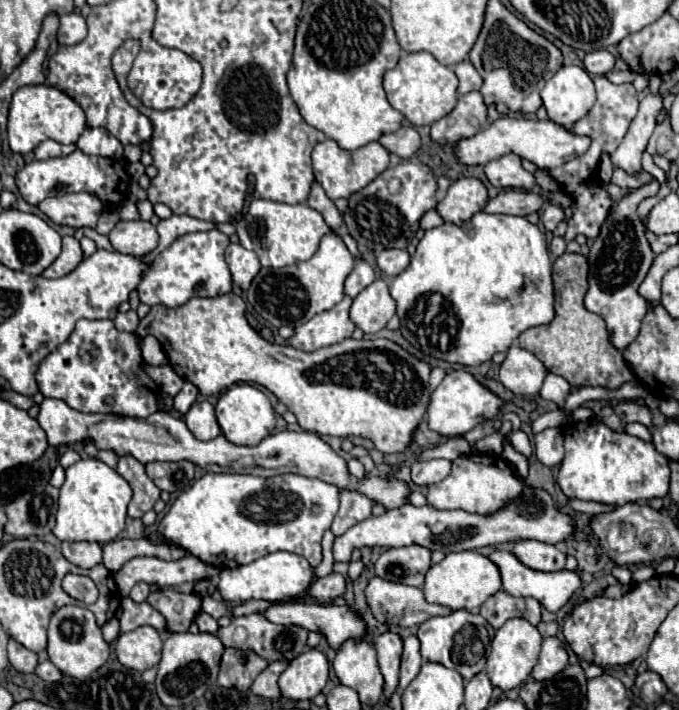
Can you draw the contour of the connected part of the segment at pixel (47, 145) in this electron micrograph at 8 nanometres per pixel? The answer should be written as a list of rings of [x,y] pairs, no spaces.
[[[45,140],[43,144],[39,144],[35,148],[35,158],[37,160],[45,160],[45,158],[53,158],[53,156],[63,156],[63,146],[55,140]]]

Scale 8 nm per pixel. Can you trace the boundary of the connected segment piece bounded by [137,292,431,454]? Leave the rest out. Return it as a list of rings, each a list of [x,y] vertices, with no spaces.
[[[233,292],[217,298],[193,298],[185,306],[173,310],[153,306],[151,312],[139,322],[137,332],[141,336],[155,336],[161,342],[171,368],[181,378],[193,382],[203,396],[221,394],[237,382],[261,384],[297,416],[303,430],[321,436],[363,436],[373,440],[377,450],[385,454],[403,452],[409,446],[413,430],[421,422],[423,410],[429,404],[431,368],[395,342],[385,338],[349,338],[341,344],[319,348],[317,352],[301,352],[291,346],[269,344],[247,324],[245,302]]]

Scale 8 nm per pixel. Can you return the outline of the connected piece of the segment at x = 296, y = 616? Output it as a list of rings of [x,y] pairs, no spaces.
[[[305,602],[305,604],[273,604],[263,612],[263,616],[273,624],[283,624],[283,626],[295,624],[295,626],[301,626],[305,630],[317,630],[327,638],[329,646],[333,646],[333,648],[339,648],[347,638],[359,640],[363,636],[363,632],[367,630],[363,618],[357,616],[353,608],[335,606],[335,604],[327,604],[327,606],[311,604],[311,602]]]

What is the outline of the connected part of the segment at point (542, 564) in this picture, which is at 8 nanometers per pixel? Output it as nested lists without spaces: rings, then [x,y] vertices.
[[[519,540],[513,546],[513,554],[531,570],[555,572],[565,568],[565,554],[553,544],[537,540]]]

